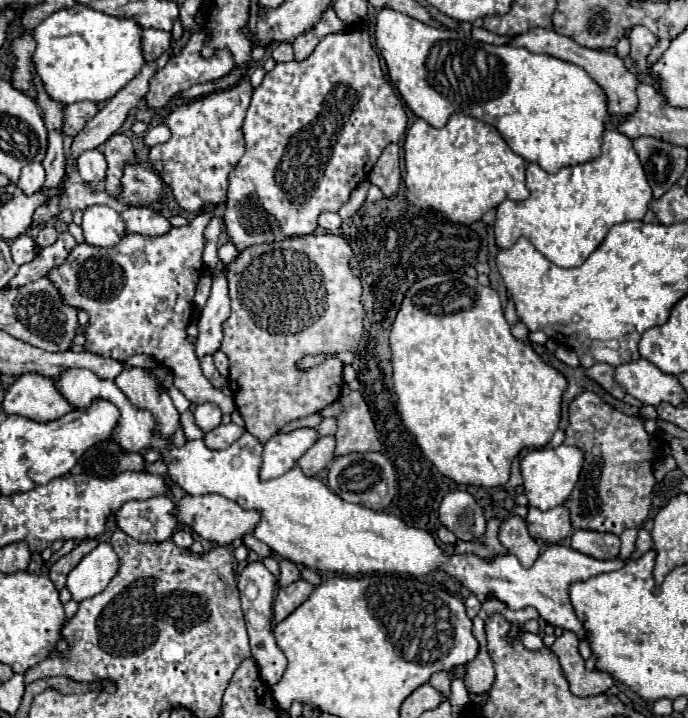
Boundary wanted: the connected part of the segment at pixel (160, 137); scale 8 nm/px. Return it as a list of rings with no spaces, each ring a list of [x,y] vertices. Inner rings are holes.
[[[161,122],[161,124],[157,124],[155,128],[151,128],[151,130],[145,134],[145,146],[163,144],[165,140],[169,140],[169,136],[171,136],[169,128],[167,128],[167,126]]]

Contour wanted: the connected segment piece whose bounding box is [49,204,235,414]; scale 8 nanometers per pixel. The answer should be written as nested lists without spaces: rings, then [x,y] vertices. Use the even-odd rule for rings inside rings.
[[[205,204],[199,214],[183,228],[171,228],[163,236],[141,236],[141,234],[125,234],[119,244],[113,248],[97,248],[87,242],[77,244],[73,252],[69,254],[67,262],[59,268],[53,268],[49,272],[51,282],[61,290],[67,304],[87,310],[89,312],[89,330],[87,330],[87,342],[85,348],[93,354],[115,358],[115,360],[127,360],[133,354],[149,354],[159,364],[169,368],[175,378],[175,386],[185,394],[189,402],[203,404],[203,402],[215,402],[223,414],[231,414],[235,410],[233,398],[225,396],[221,390],[213,390],[209,380],[203,376],[199,360],[195,356],[195,346],[187,340],[187,324],[191,322],[193,312],[193,296],[199,276],[203,274],[203,248],[205,248],[205,228],[211,220],[213,206]]]

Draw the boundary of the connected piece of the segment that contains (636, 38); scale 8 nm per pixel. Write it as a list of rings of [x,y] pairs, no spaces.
[[[633,26],[629,32],[631,42],[631,58],[635,60],[639,72],[649,72],[649,64],[645,62],[649,50],[655,46],[657,38],[645,26]]]

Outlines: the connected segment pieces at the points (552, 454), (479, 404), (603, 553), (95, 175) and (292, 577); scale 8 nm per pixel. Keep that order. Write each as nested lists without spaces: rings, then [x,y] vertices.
[[[557,446],[557,448],[543,448],[543,450],[531,450],[521,460],[521,474],[523,474],[523,486],[525,496],[529,500],[529,506],[535,506],[539,510],[549,510],[559,504],[563,504],[569,498],[569,492],[573,492],[579,474],[581,464],[585,462],[585,452],[577,446]]]
[[[467,274],[417,280],[403,298],[389,342],[401,420],[415,436],[423,456],[443,476],[469,486],[505,486],[511,476],[511,464],[523,448],[539,448],[551,442],[561,420],[561,394],[567,388],[567,380],[541,360],[529,344],[511,334],[499,294],[493,288],[479,286]]]
[[[575,530],[571,536],[571,548],[599,560],[611,560],[619,554],[619,536]]]
[[[93,148],[93,150],[85,150],[79,154],[77,158],[77,168],[79,168],[79,176],[87,182],[95,182],[101,184],[105,180],[105,172],[107,172],[107,162],[101,150]]]
[[[279,558],[279,568],[281,568],[281,574],[279,574],[279,588],[285,588],[289,586],[291,582],[299,580],[299,566],[287,558]]]

